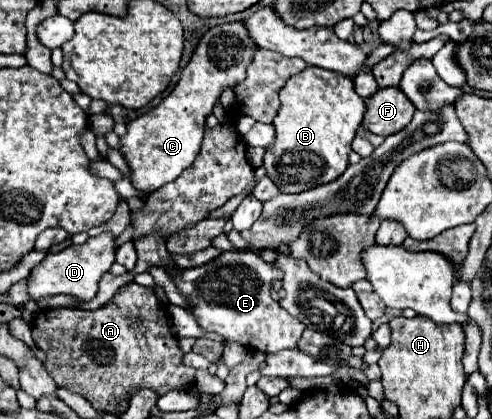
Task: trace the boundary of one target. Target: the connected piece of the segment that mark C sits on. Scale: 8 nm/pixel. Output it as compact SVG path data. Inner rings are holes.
M239 22L221 24L205 32L197 44L189 64L181 72L181 80L155 108L137 116L127 124L127 134L119 138L119 152L131 168L131 184L145 200L163 184L173 182L185 168L189 168L199 154L205 118L227 86L235 86L245 78L247 64L253 58L255 42Z

